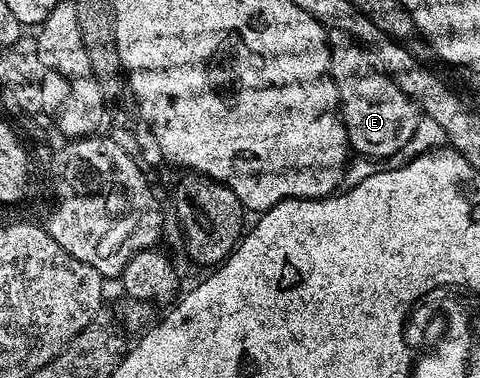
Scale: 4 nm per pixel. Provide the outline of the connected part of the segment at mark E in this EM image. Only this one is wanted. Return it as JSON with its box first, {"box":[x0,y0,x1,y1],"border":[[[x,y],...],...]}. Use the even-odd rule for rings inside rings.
{"box":[327,29,421,159],"border":[[[330,29],[327,43],[331,47],[331,76],[337,85],[350,150],[360,151],[371,159],[398,156],[421,122],[418,105],[408,95],[401,93],[399,86],[375,66],[370,54],[353,37],[349,37],[349,33]]]}

